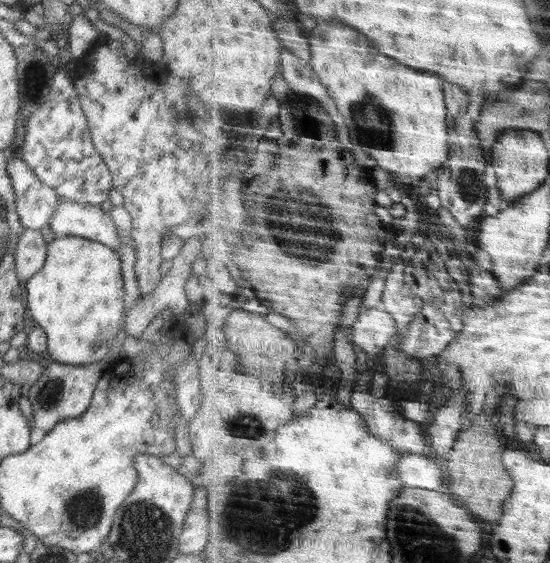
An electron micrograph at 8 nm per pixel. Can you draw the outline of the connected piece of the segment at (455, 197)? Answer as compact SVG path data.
M472 102L468 111L461 113L451 122L450 159L448 159L443 168L435 174L439 180L437 186L442 205L466 228L479 226L487 217L488 189L490 189L490 185L486 183L488 163L479 133L475 128L484 108L485 106L479 106L479 104Z

